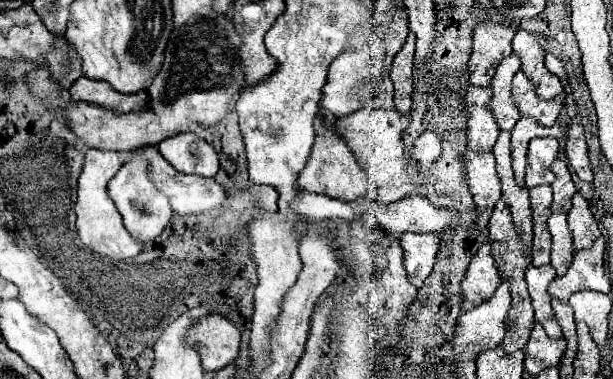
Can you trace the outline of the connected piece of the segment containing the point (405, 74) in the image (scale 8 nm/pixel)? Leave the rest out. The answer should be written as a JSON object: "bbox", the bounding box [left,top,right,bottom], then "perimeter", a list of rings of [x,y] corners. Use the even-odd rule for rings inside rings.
{"bbox":[391,32,415,114],"perimeter":[[[409,32],[405,46],[393,58],[391,80],[395,86],[395,110],[401,114],[409,114],[409,104],[413,96],[413,52],[415,52],[415,34]]]}

